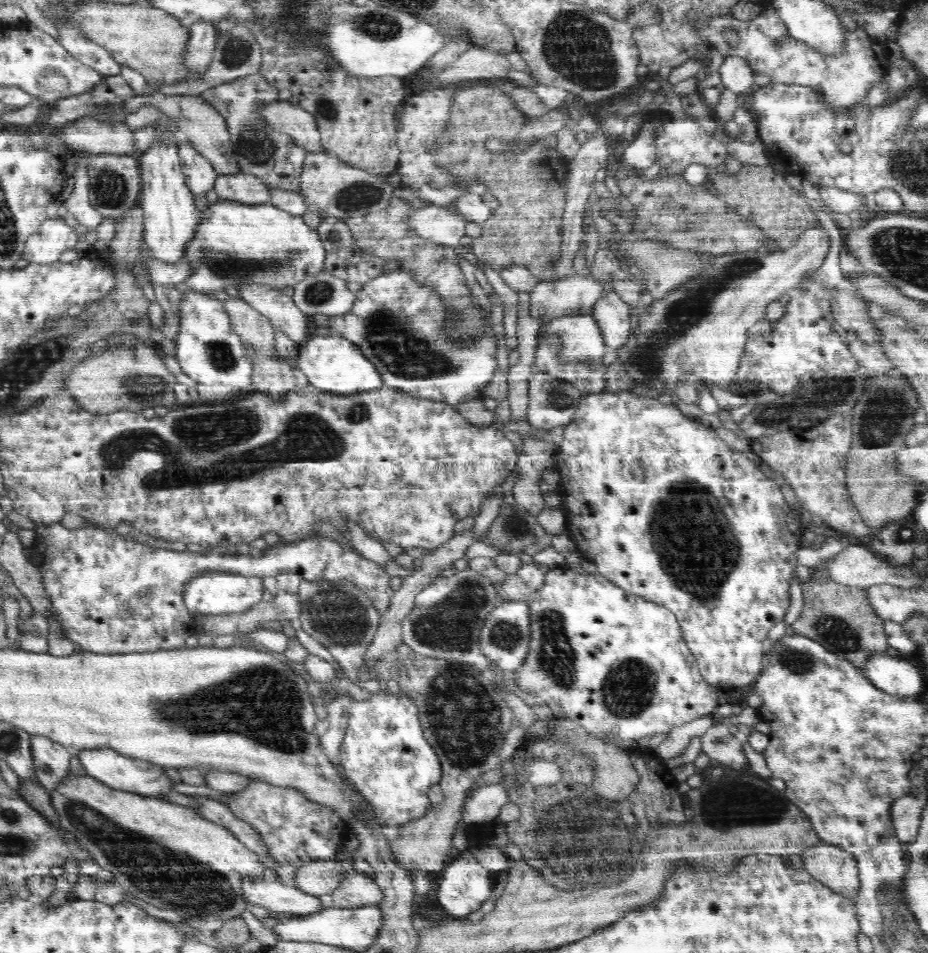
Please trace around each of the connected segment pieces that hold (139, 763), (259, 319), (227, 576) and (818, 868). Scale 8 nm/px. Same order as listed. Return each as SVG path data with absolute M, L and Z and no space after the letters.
M108 747L82 749L77 752L77 755L87 774L108 785L110 788L163 799L164 801L167 801L166 796L168 794L174 794L172 786L174 786L175 782L166 775L166 767L146 760L124 756Z
M228 296L223 301L223 307L228 313L232 329L240 335L244 343L250 343L256 353L277 356L274 343L275 329L266 315L238 297Z
M204 572L189 580L184 588L184 603L191 614L221 615L241 613L263 599L263 580L258 576L242 576L232 572Z
M820 841L801 852L803 866L814 879L830 887L842 897L856 897L859 888L859 870L850 852L832 843Z

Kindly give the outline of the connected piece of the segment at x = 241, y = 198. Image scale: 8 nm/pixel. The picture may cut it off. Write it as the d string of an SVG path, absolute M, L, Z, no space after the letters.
M242 171L219 176L213 190L224 201L236 201L244 204L271 203L269 202L271 190L256 176Z

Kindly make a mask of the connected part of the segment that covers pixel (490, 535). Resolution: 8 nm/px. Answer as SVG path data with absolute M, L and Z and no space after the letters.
M504 505L496 520L489 526L485 535L485 544L497 548L503 553L524 552L535 543L534 527L537 517L515 505Z

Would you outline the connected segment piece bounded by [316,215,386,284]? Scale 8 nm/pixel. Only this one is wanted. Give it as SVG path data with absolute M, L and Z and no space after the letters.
M323 215L316 231L326 251L324 271L328 271L342 280L360 284L364 284L383 273L382 269L386 266L386 261L382 257L372 255L372 253L364 253L362 249L358 249L356 239L352 237L352 231L348 229L346 221L332 215Z

